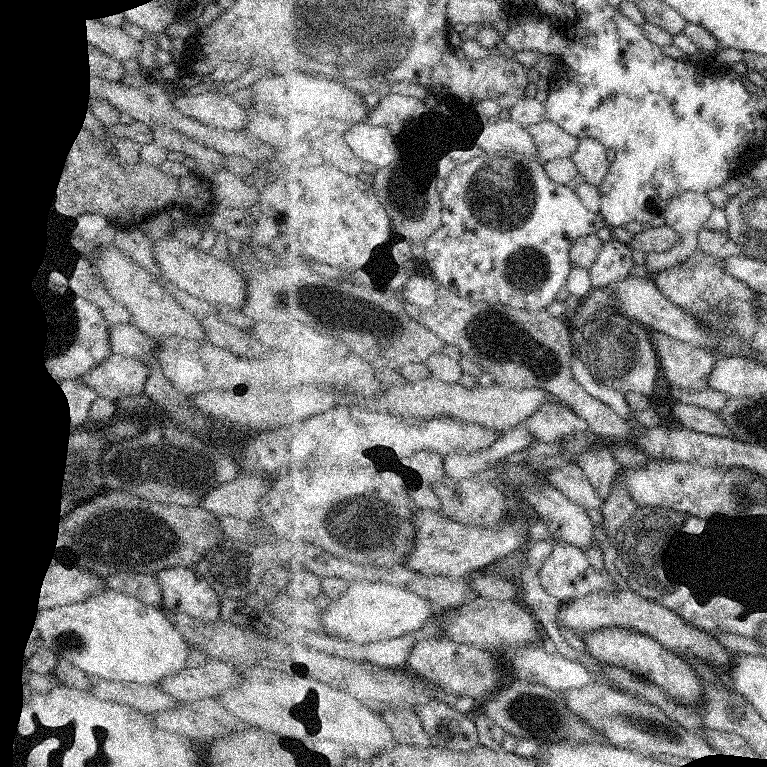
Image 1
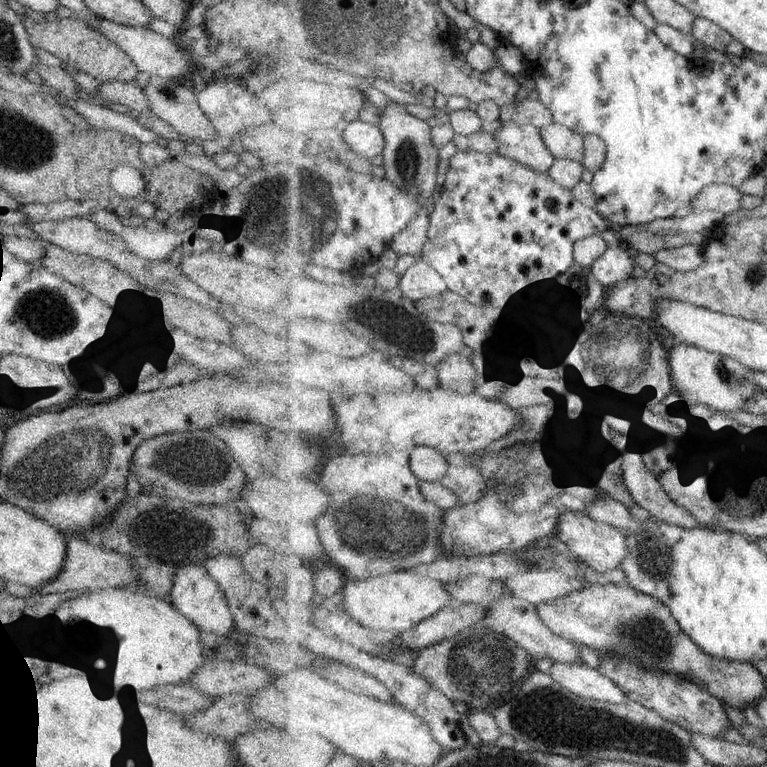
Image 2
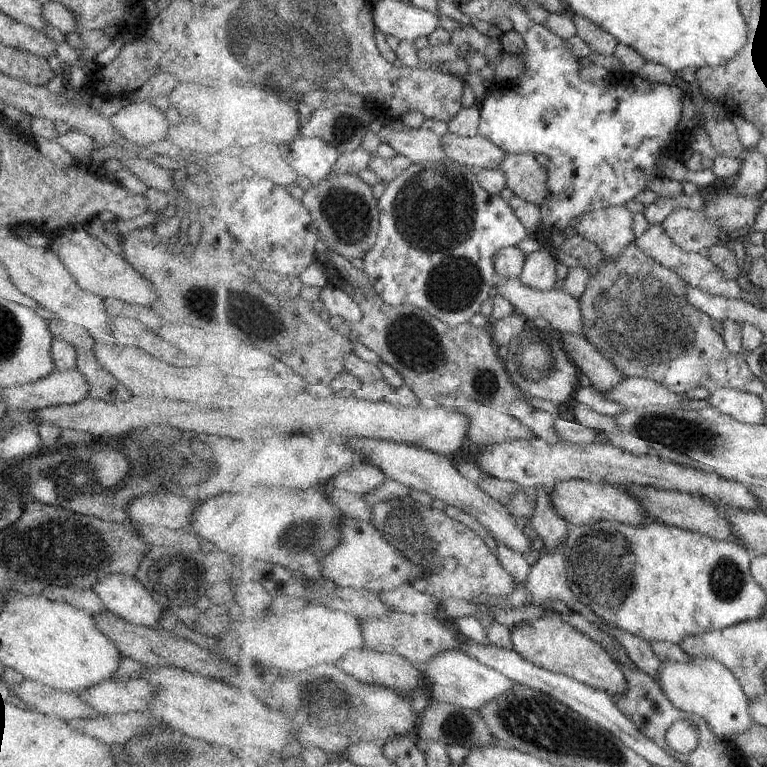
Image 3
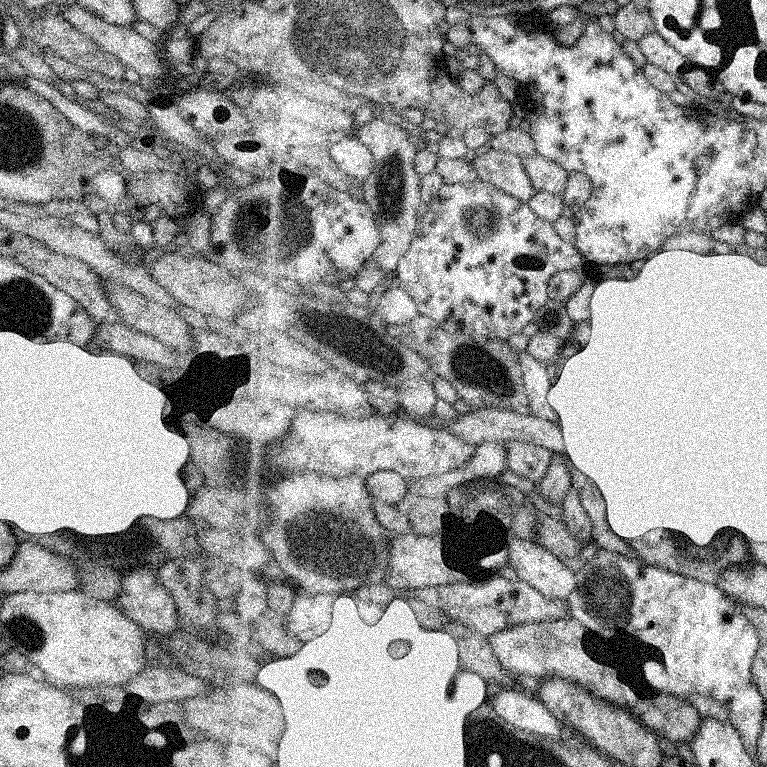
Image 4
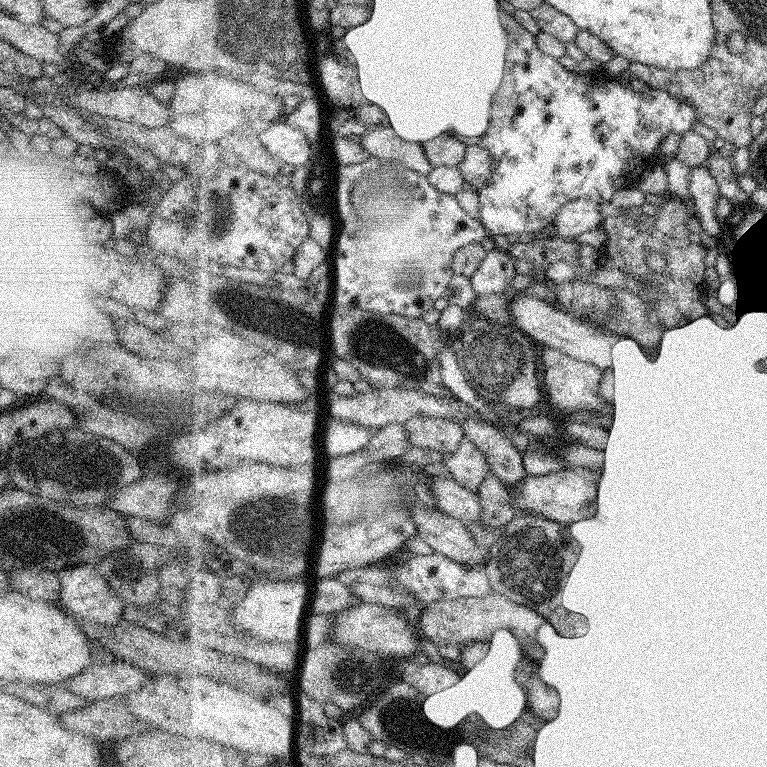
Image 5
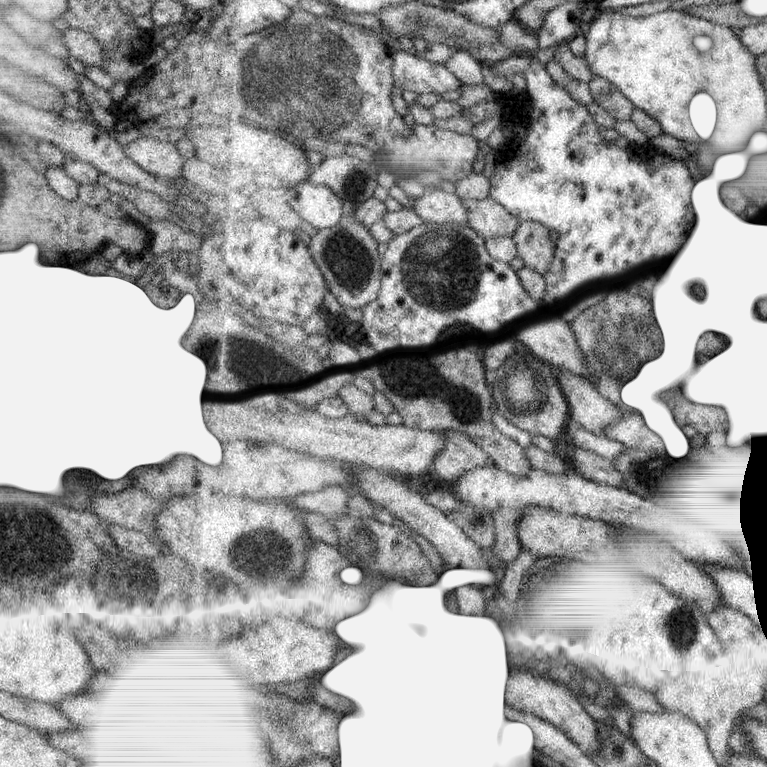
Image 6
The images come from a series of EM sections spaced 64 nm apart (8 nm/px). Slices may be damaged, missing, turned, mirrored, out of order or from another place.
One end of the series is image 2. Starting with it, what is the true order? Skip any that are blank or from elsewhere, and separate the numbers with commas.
2, 4, 5, 1, 6, 3

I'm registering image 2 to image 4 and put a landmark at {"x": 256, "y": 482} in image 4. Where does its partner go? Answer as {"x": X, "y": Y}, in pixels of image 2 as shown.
{"x": 295, "y": 468}

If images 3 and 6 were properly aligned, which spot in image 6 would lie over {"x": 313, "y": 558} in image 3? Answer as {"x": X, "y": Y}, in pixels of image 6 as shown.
{"x": 266, "y": 576}

